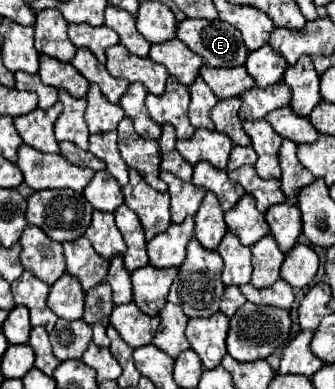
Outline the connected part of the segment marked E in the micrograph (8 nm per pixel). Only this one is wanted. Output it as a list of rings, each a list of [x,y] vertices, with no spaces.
[[[184,19],[178,23],[176,37],[210,67],[244,65],[248,57],[240,31],[220,19]]]

